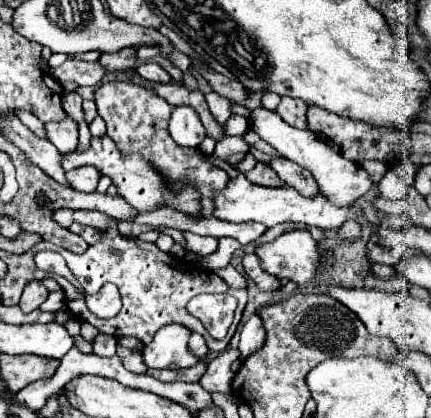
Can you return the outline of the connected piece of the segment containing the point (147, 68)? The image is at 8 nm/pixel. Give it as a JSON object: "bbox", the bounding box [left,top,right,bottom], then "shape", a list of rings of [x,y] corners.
{"bbox":[135,61,171,83],"shape":[[[147,61],[147,63],[141,63],[137,65],[135,69],[143,79],[151,81],[151,83],[171,83],[171,77],[162,67],[159,67],[157,63],[153,61]]]}

